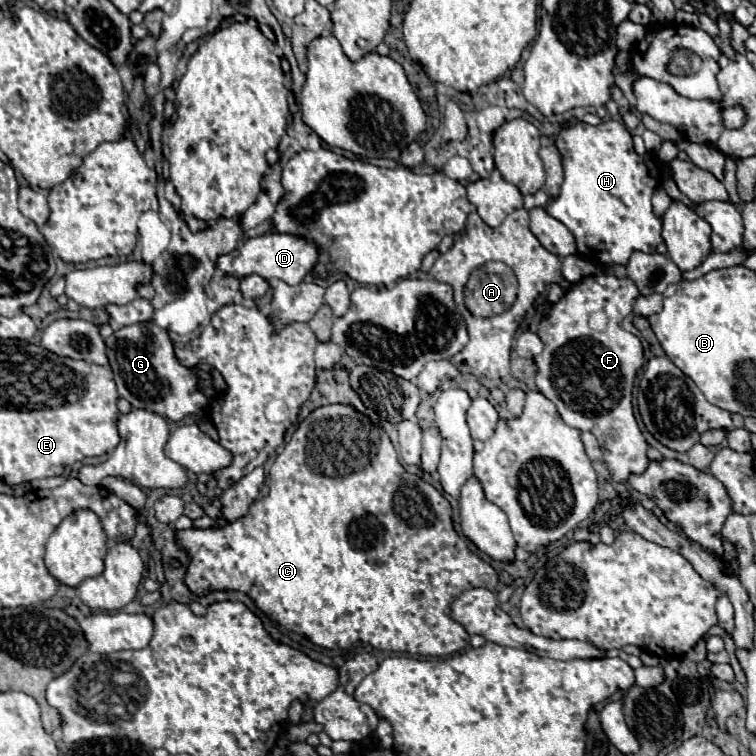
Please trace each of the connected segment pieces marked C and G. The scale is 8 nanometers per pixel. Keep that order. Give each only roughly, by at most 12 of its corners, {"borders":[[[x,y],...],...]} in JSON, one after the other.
{"borders":[[[345,405],[175,531],[195,597],[325,649],[451,655],[497,573]],[[135,323],[105,339],[117,391],[171,421],[209,399],[169,333]]]}

